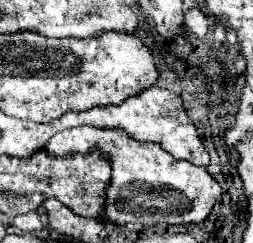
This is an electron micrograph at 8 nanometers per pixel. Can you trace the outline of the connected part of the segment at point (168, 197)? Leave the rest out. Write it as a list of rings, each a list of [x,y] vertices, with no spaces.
[[[80,126],[58,132],[58,136],[52,136],[52,140],[46,144],[46,152],[50,156],[70,156],[74,152],[86,156],[94,152],[94,148],[112,166],[112,178],[106,186],[104,218],[114,226],[202,222],[210,214],[212,206],[222,200],[222,190],[206,168],[186,160],[176,160],[158,144],[130,140],[130,136],[124,136],[124,132],[118,130]]]

